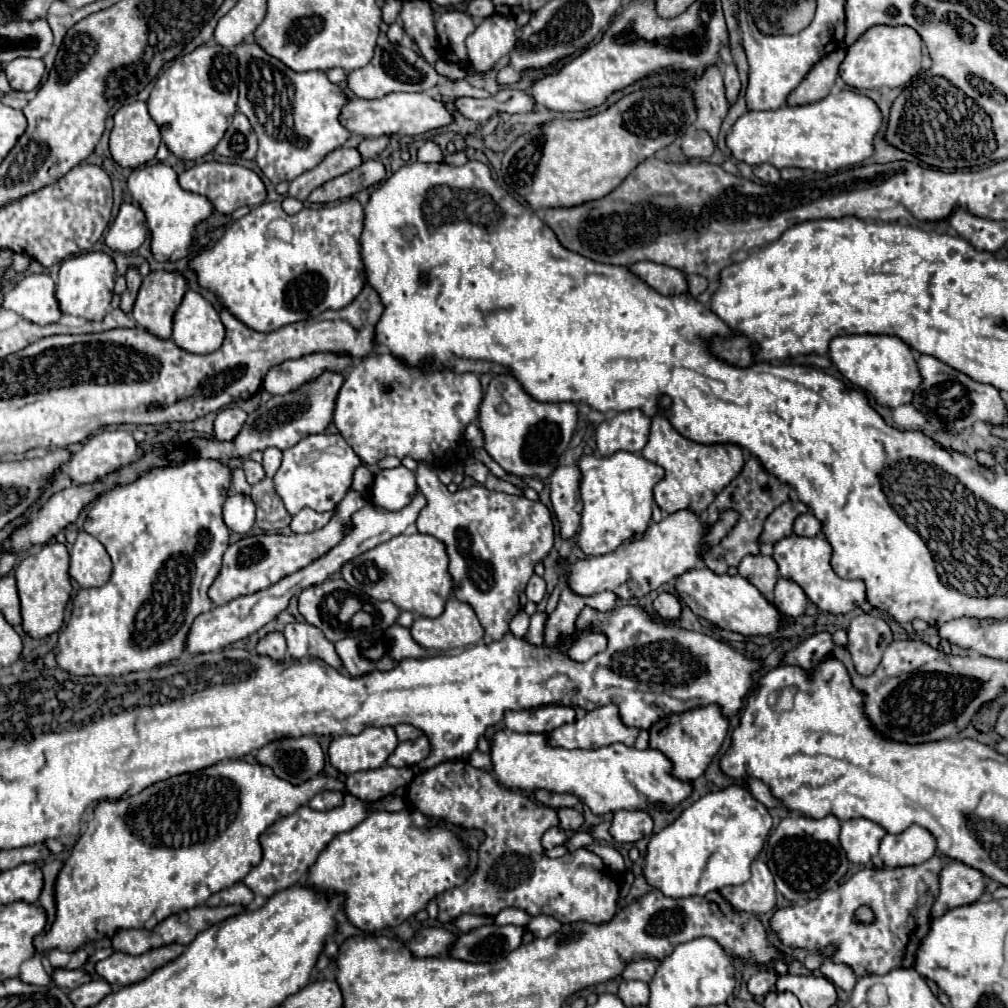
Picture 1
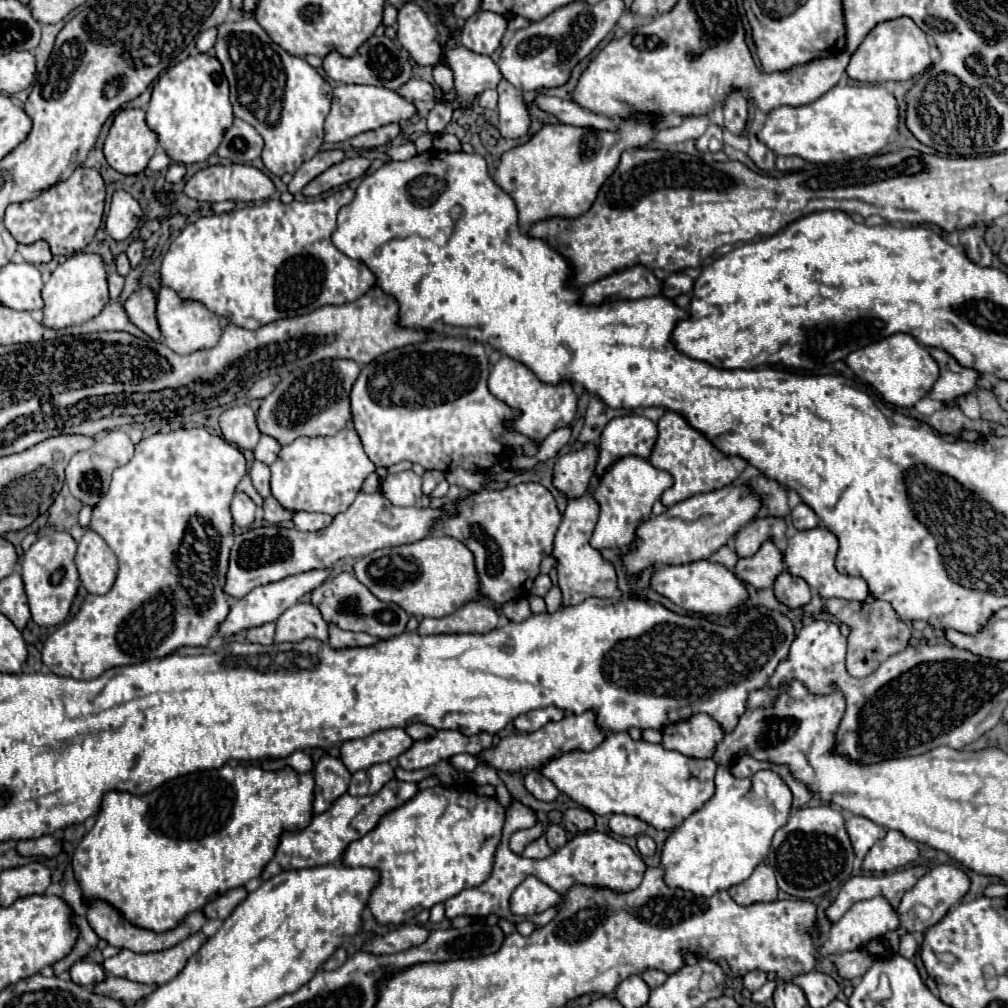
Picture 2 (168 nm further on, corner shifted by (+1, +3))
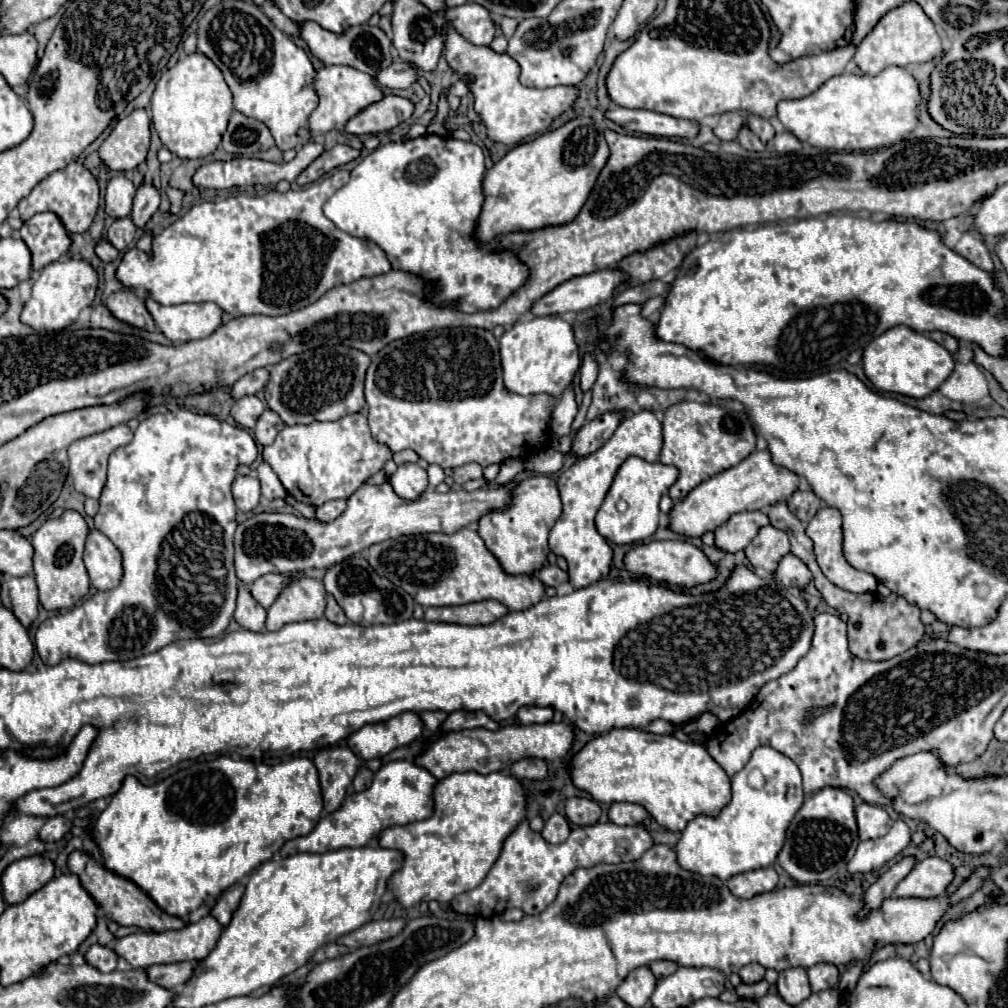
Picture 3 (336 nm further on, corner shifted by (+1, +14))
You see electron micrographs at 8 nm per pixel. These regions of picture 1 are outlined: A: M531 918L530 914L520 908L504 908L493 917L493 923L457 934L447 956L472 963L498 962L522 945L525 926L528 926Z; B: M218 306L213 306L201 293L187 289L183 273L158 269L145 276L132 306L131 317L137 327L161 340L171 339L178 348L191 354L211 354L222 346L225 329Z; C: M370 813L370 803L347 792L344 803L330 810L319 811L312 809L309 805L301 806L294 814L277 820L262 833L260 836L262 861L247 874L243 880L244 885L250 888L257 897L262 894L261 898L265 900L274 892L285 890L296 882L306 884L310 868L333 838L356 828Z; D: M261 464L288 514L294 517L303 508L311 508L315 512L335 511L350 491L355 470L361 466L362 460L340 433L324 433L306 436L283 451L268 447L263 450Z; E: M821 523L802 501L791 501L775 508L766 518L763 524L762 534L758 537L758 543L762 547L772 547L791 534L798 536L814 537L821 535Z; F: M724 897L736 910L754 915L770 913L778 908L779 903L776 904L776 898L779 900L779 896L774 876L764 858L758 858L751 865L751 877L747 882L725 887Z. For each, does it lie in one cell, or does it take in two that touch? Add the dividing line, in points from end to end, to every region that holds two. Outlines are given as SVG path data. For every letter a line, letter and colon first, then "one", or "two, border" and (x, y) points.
A: two, border (493, 923), (497, 925), (514, 924), (524, 928)
B: two, border (187, 289), (173, 312), (171, 338)
C: one
D: two, border (283, 451), (280, 464), (271, 479)
E: two, border (808, 511), (801, 513), (793, 521), (793, 533)
F: one

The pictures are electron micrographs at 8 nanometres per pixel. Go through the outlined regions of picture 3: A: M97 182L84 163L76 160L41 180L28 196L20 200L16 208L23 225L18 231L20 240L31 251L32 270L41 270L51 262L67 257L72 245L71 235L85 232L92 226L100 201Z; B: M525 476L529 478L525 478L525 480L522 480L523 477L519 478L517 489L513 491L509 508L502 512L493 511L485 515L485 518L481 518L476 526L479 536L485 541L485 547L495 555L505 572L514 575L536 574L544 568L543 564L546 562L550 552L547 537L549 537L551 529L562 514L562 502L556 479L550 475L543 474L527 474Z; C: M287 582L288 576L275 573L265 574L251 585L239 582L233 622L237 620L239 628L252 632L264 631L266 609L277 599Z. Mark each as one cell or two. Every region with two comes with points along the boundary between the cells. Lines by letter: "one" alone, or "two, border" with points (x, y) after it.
A: two, border (23, 221), (35, 213), (52, 211), (61, 220), (61, 223), (70, 235)
B: one
C: two, border (250, 585), (249, 591), (252, 597), (262, 607), (266, 608)

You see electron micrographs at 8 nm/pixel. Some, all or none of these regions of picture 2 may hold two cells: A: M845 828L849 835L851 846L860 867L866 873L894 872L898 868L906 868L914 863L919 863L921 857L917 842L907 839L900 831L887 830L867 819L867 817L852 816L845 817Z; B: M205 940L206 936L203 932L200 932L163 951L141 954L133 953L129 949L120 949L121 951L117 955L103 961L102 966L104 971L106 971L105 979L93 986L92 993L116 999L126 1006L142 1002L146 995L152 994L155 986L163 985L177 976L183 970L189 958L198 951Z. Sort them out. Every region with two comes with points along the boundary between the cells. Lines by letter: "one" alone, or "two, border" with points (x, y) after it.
A: two, border (888, 830), (885, 836), (880, 838), (859, 861)
B: two, border (106, 974), (122, 976), (154, 986)

